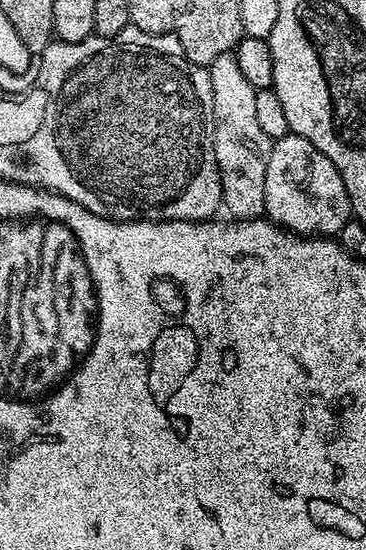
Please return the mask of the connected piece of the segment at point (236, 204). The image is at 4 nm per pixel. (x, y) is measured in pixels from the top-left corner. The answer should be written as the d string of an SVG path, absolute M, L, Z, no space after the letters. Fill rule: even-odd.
M232 53L217 57L208 68L208 76L214 97L214 157L224 194L223 210L228 210L233 220L261 218L266 205L266 161L270 161L274 141L258 125L255 104L257 88L246 81Z

